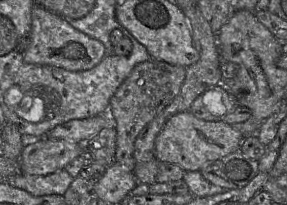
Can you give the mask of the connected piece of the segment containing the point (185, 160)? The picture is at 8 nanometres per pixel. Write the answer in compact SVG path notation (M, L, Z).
M191 112L170 117L155 140L155 158L177 164L185 171L200 171L205 165L240 149L244 135L224 121L206 121Z

